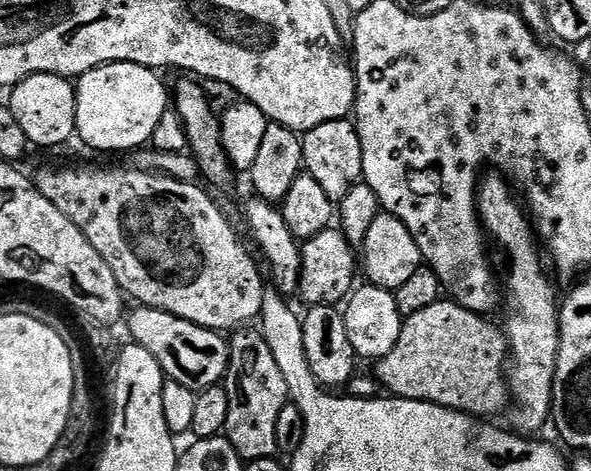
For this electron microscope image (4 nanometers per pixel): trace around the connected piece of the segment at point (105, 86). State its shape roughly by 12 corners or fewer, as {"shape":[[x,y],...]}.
{"shape":[[111,62],[80,75],[76,134],[147,147],[170,108],[161,75]]}

